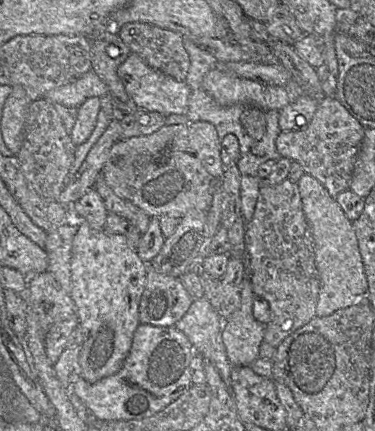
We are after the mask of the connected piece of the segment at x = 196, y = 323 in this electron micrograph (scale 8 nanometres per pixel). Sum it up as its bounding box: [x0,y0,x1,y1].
[174,296,234,401]

